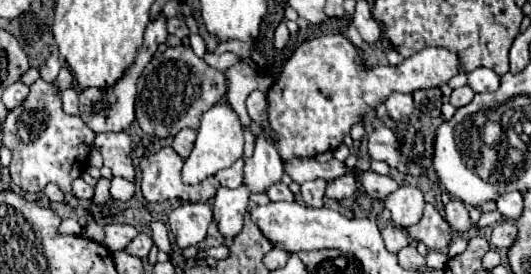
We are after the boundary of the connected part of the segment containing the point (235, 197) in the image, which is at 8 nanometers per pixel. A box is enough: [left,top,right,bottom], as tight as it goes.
[213,185,249,239]

